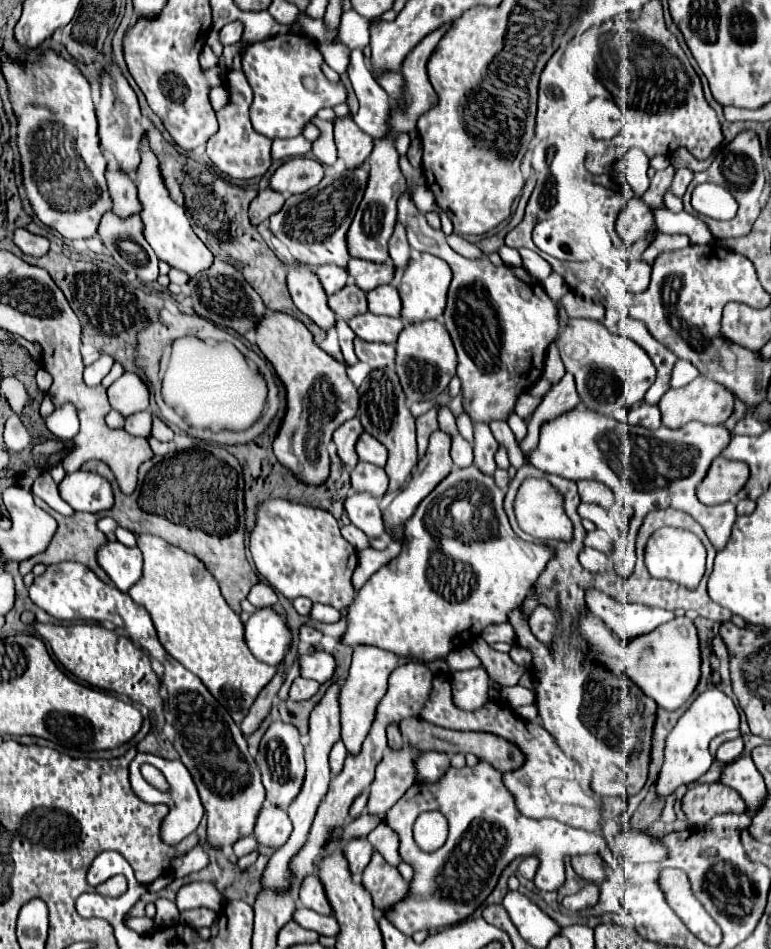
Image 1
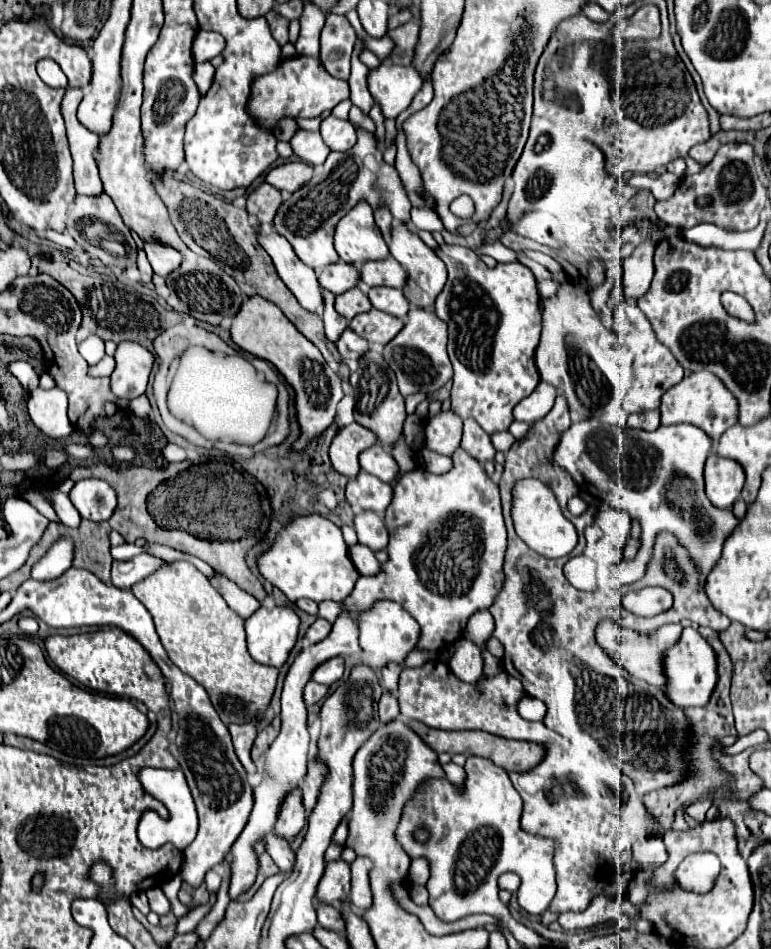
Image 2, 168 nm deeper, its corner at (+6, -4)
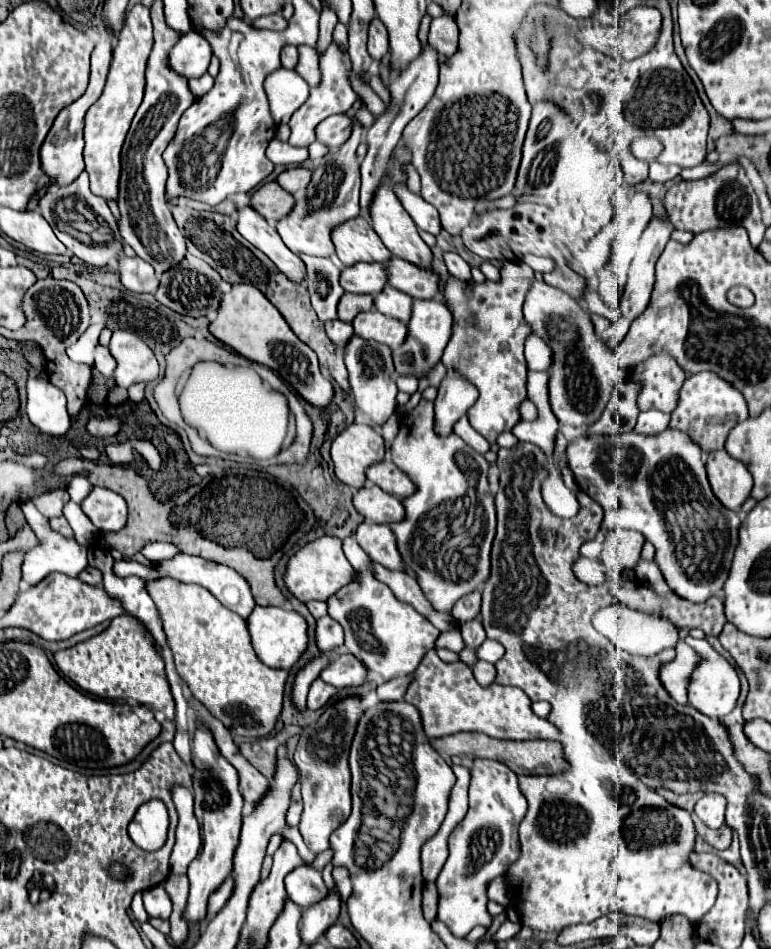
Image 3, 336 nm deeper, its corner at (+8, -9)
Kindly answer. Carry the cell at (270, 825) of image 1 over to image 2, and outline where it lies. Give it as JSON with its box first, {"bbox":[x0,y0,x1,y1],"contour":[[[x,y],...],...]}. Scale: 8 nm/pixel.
{"bbox":[265,832,295,874],"contour":[[[273,832],[269,836],[265,836],[265,844],[267,844],[267,854],[275,860],[275,864],[283,872],[289,874],[295,868],[295,852],[291,850],[291,846],[287,842],[283,842],[281,838],[277,838]]]}

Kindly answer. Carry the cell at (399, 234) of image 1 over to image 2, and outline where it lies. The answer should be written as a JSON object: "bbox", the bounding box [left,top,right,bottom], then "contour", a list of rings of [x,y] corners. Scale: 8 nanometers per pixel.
{"bbox":[375,204,393,240],"contour":[[[381,204],[379,208],[375,208],[375,222],[377,222],[377,226],[381,228],[381,232],[383,232],[383,236],[389,240],[389,232],[391,232],[391,222],[393,222],[393,216],[391,216],[391,212]]]}

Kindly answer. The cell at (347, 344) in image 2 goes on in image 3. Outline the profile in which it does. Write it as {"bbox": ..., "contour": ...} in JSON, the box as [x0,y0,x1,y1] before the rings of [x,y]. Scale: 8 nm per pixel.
{"bbox":[325,319,353,347],"contour":[[[335,319],[333,323],[325,323],[325,331],[327,331],[327,337],[335,343],[335,345],[341,345],[345,347],[349,343],[349,339],[353,337],[353,327],[351,323],[343,323],[339,319]]]}

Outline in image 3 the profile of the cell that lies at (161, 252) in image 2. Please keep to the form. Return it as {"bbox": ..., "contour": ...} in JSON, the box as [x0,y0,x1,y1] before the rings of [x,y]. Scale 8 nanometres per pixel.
{"bbox":[119,1,195,275],"contour":[[[153,1],[151,19],[155,29],[155,45],[149,55],[147,71],[145,71],[147,77],[145,97],[131,123],[129,135],[125,139],[125,147],[121,151],[123,171],[121,171],[121,197],[119,197],[119,211],[121,211],[119,229],[125,243],[131,245],[143,261],[151,263],[157,275],[163,275],[165,271],[169,271],[169,267],[181,263],[187,249],[185,249],[185,237],[175,225],[175,219],[165,199],[165,183],[169,173],[161,155],[167,149],[169,141],[173,139],[181,115],[185,113],[187,107],[191,107],[195,97],[189,91],[187,79],[177,71],[173,71],[169,65],[169,49],[179,41],[183,33],[171,29],[165,23],[163,1]]]}

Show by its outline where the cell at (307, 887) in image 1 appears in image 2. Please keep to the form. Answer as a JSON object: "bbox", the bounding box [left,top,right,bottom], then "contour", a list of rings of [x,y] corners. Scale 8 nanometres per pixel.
{"bbox":[317,898,345,932],"contour":[[[317,898],[317,920],[323,928],[327,930],[333,930],[333,932],[345,932],[345,920],[341,916],[341,912],[335,908],[335,906],[329,906],[329,904],[321,904]]]}

